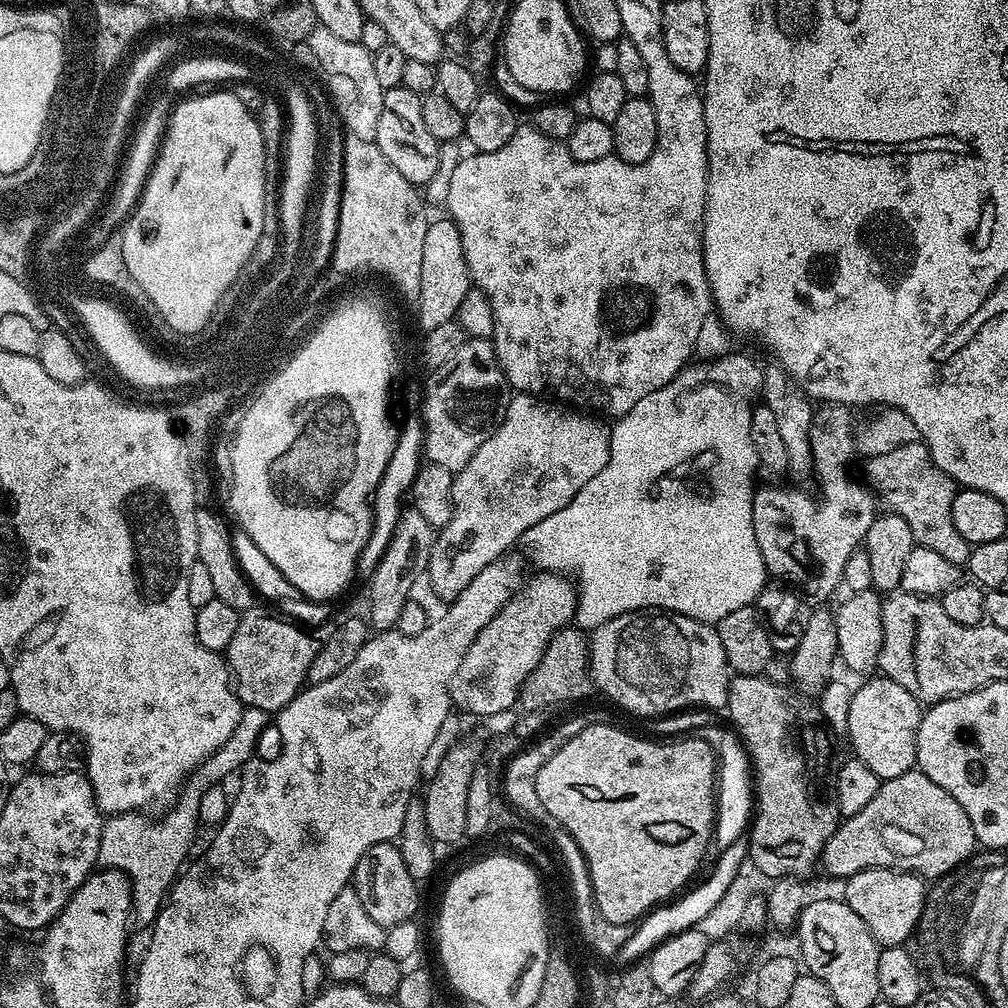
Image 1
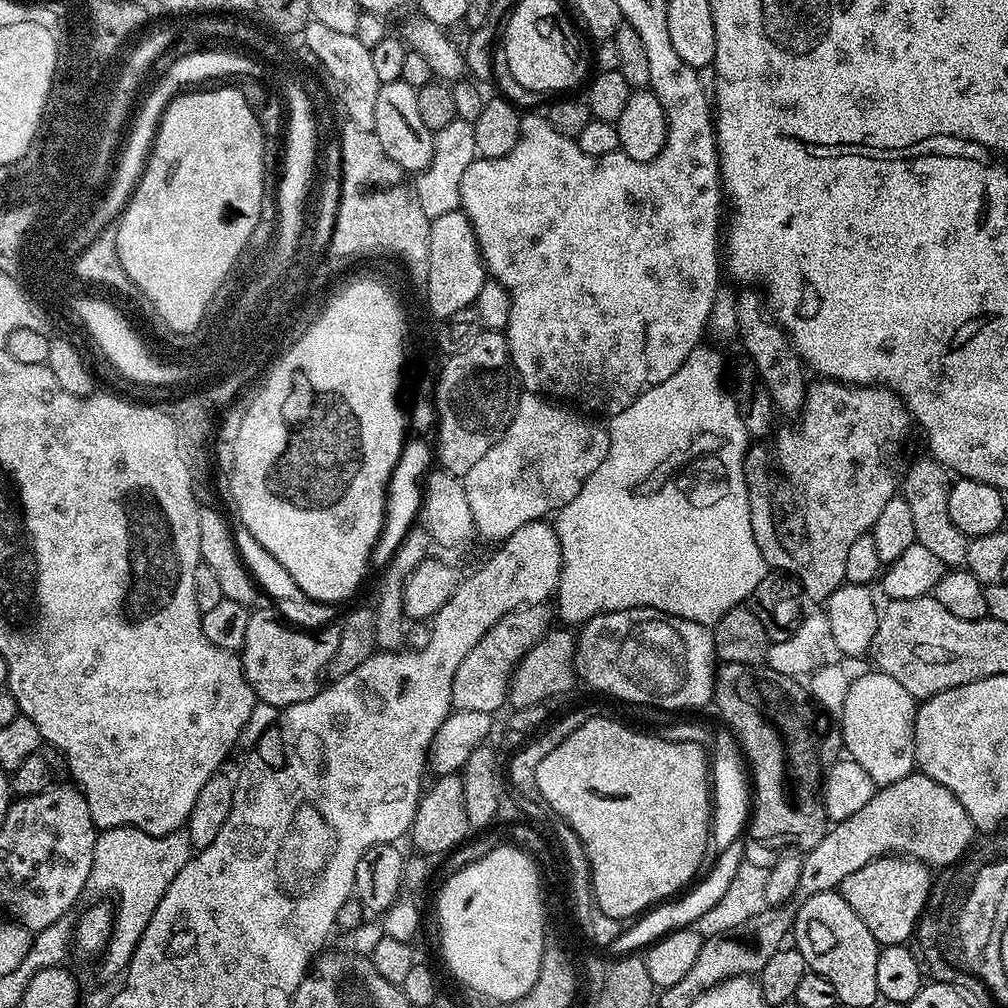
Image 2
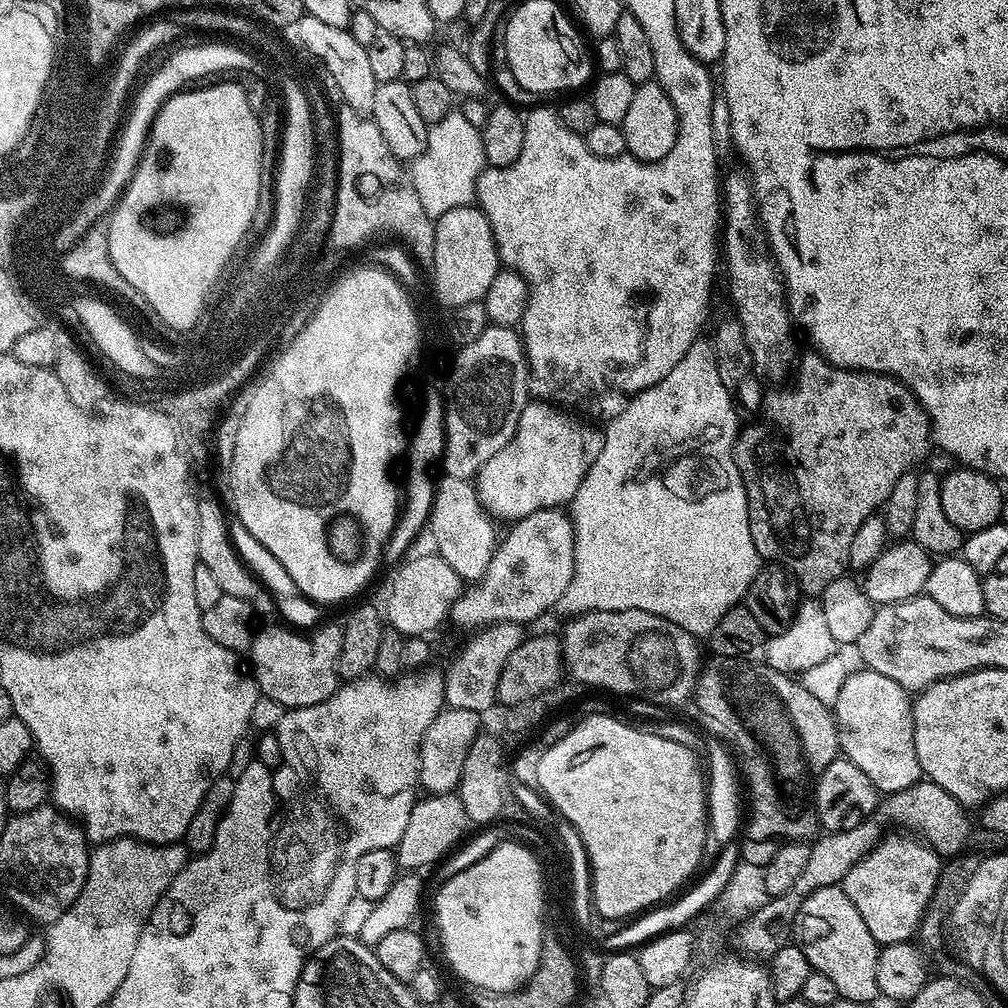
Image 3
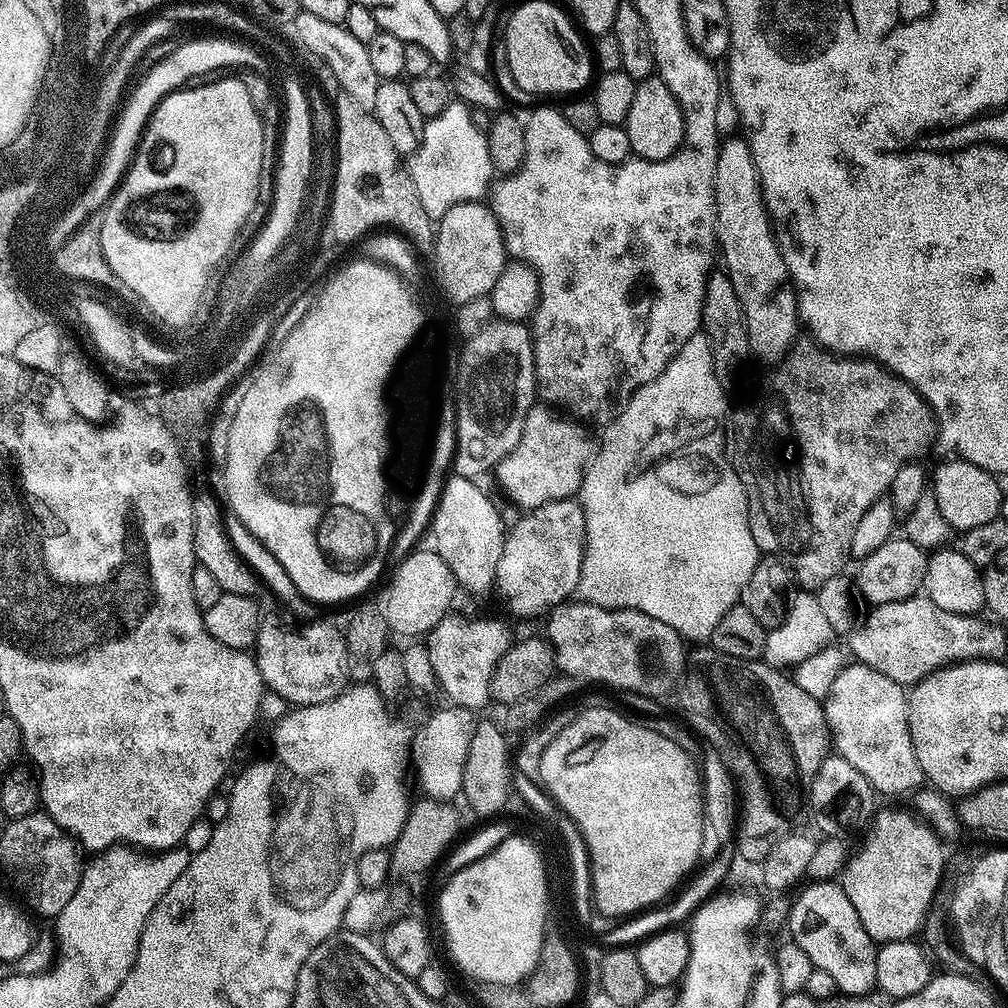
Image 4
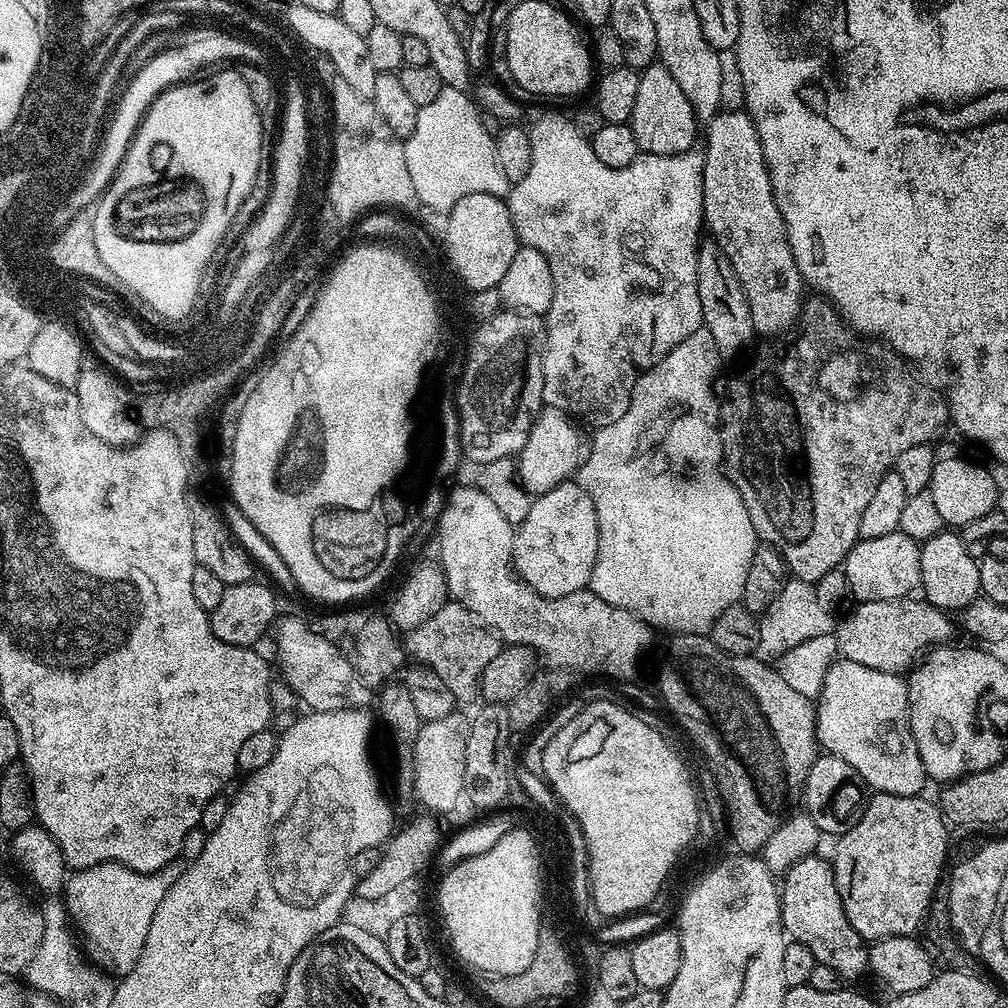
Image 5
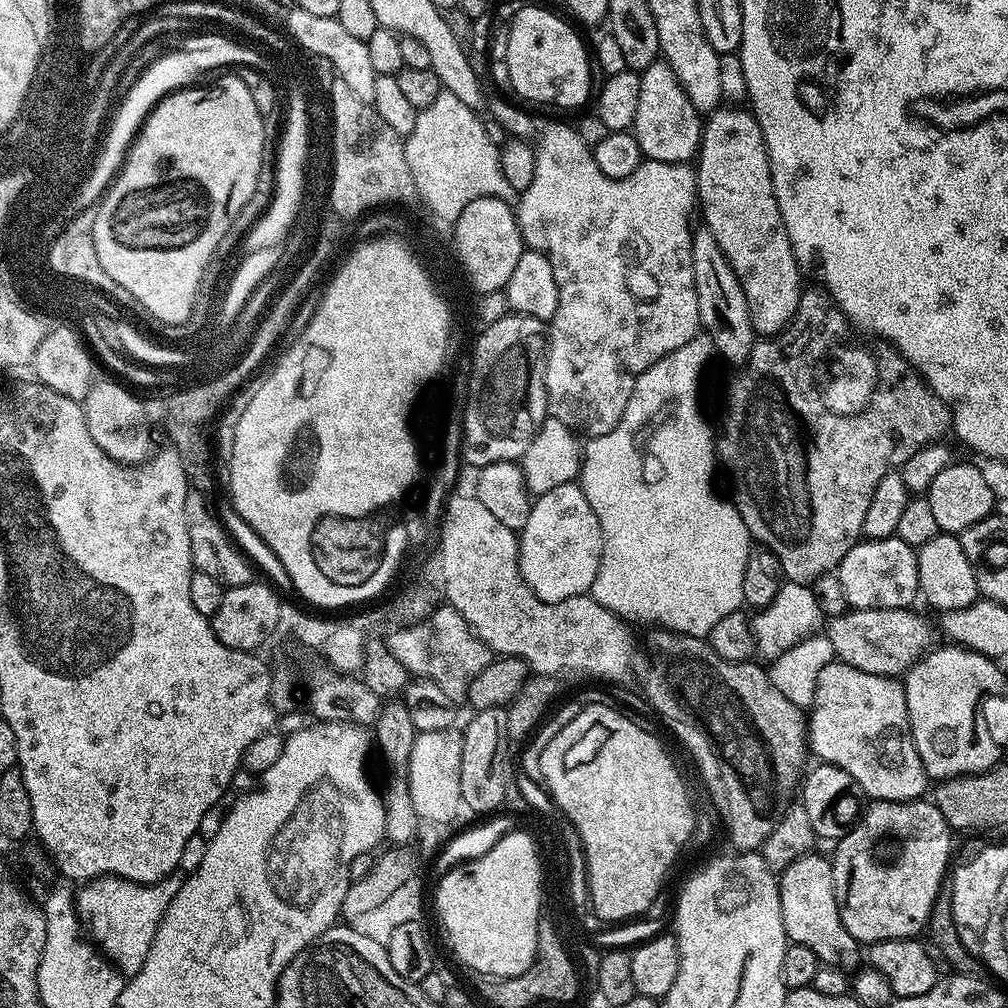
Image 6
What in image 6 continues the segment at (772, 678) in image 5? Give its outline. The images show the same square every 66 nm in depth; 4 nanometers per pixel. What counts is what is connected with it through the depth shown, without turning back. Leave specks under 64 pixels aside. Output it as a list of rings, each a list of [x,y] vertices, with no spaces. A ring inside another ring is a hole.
[[[720,656],[716,659],[716,664],[720,664],[720,672],[724,672],[724,676],[728,676],[736,688],[740,688],[740,696],[748,700],[752,715],[756,716],[757,724],[764,728],[764,735],[768,736],[768,741],[773,746],[772,752],[776,752],[776,762],[781,767],[781,775],[785,776],[787,784],[798,784],[807,765],[806,758],[808,759],[807,715],[803,707],[786,698],[786,694],[773,684],[769,671],[757,661],[728,661]]]

